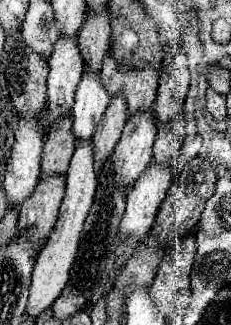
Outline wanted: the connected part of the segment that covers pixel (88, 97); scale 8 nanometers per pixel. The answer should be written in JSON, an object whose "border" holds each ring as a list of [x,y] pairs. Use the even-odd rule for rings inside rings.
{"border":[[[83,71],[83,77],[79,81],[79,89],[75,91],[75,105],[73,105],[73,131],[77,139],[89,139],[95,133],[97,123],[101,121],[107,105],[109,105],[107,89],[103,89],[101,71],[99,73],[87,73]]]}

